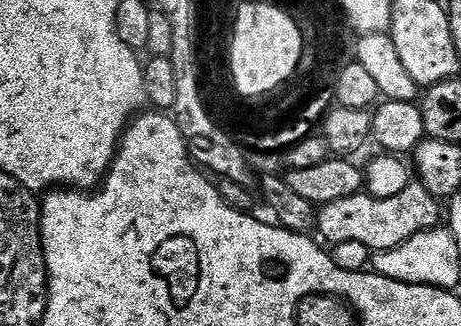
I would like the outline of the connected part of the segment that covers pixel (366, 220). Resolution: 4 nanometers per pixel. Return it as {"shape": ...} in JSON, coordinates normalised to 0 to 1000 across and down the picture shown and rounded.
{"shape":[[[909,558],[887,561],[885,577],[872,583],[868,595],[857,595],[846,607],[820,607],[800,595],[774,595],[759,607],[733,607],[733,620],[716,620],[692,641],[685,669],[685,696],[692,721],[703,721],[714,736],[714,752],[727,755],[742,742],[785,742],[809,776],[846,770],[855,755],[872,755],[898,718],[926,712],[933,699],[944,699],[959,675],[959,626],[948,604],[933,598],[918,564]]]}

